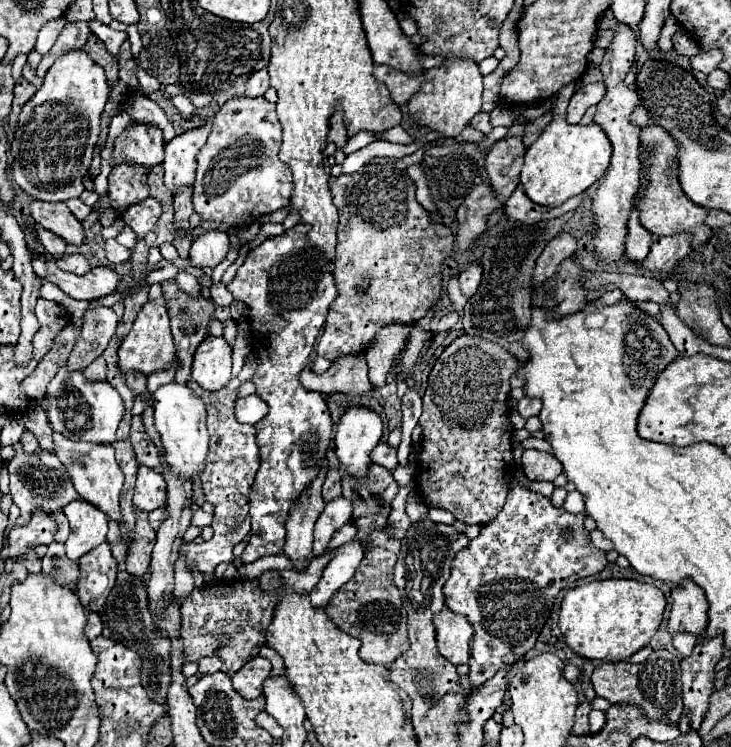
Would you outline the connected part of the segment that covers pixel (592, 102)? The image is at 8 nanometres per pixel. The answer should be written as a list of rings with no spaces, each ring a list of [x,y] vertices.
[[[593,82],[593,84],[585,84],[581,86],[569,102],[567,108],[567,122],[569,124],[579,124],[579,120],[583,118],[583,114],[587,112],[587,108],[597,106],[605,96],[605,84],[603,82]]]

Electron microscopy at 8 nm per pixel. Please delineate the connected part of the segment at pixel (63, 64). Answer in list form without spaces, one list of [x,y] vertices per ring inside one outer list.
[[[83,50],[69,52],[69,56],[63,56],[63,60],[57,60],[47,70],[43,86],[35,92],[35,96],[23,106],[19,114],[19,126],[15,130],[11,146],[15,184],[35,200],[43,202],[67,202],[71,198],[79,198],[85,190],[83,176],[91,166],[93,150],[101,132],[101,112],[107,100],[109,86],[105,80],[105,72]]]

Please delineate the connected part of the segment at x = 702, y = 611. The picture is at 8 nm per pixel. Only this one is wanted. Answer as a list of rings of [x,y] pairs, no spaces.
[[[685,578],[679,586],[671,590],[673,606],[669,614],[669,632],[687,630],[693,634],[703,634],[707,628],[707,598],[703,588],[693,584],[693,580]]]

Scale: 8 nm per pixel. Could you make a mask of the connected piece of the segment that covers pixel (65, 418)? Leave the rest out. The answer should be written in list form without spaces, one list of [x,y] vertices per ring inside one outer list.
[[[65,364],[47,384],[45,400],[49,402],[47,416],[55,432],[61,432],[69,440],[115,442],[115,430],[125,414],[125,404],[107,380],[87,380],[83,370],[69,370]]]

